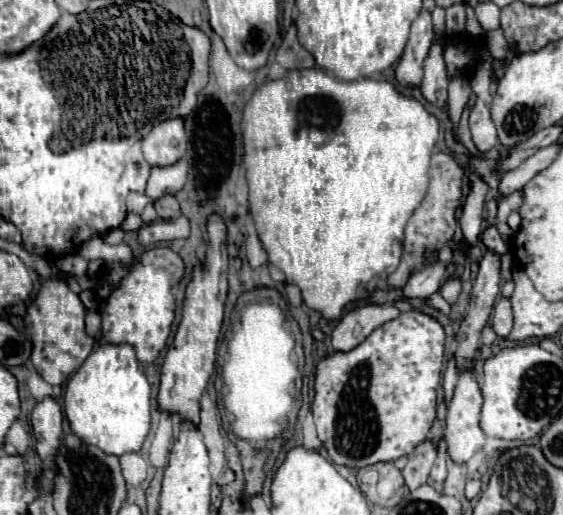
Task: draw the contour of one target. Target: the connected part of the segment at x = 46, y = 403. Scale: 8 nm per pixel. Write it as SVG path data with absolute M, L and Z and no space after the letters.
M46 396L40 400L30 416L32 432L36 438L36 450L40 458L48 458L56 454L56 446L60 446L60 434L62 434L62 410L60 404Z

